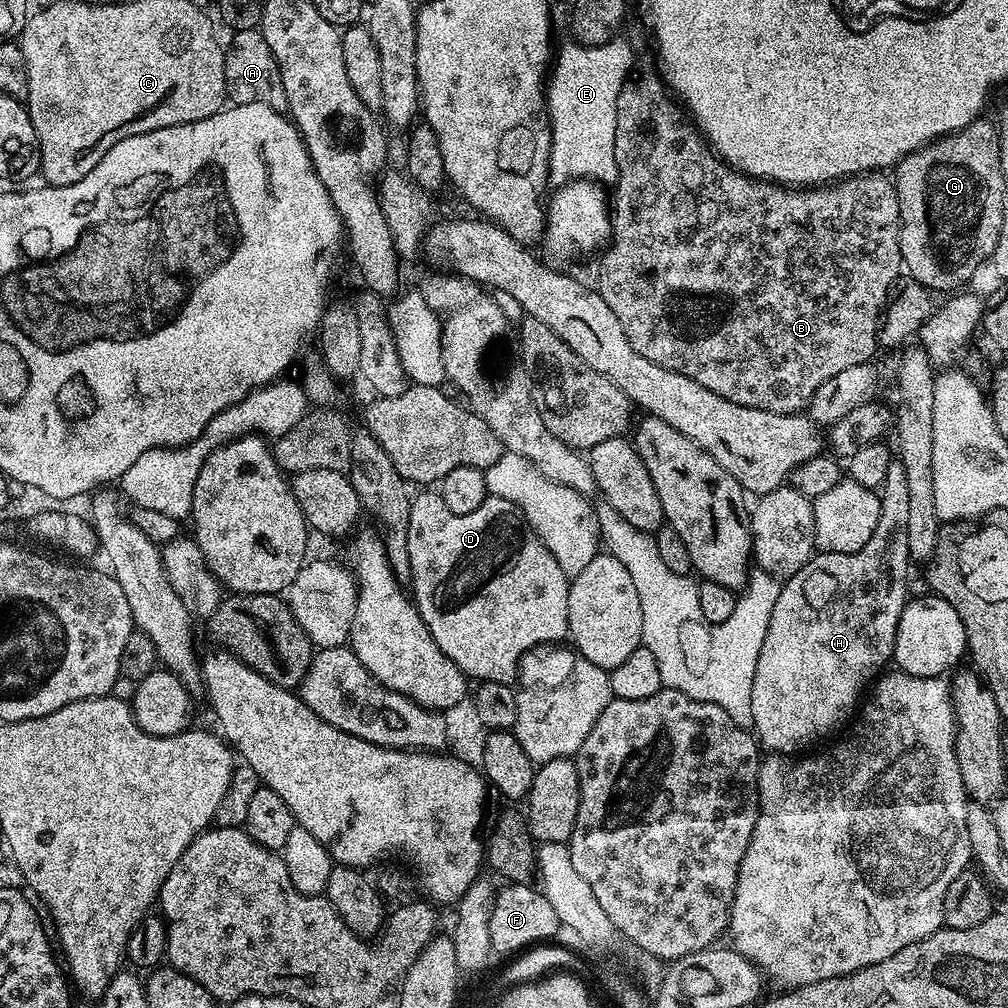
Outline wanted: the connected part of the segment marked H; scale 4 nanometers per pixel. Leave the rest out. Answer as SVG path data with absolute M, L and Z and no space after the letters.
M893 462L890 470L886 470L878 495L880 517L870 540L860 550L856 553L821 551L780 585L778 602L774 602L774 610L770 613L766 642L762 642L762 654L758 654L758 666L754 666L754 686L750 690L754 735L769 753L799 753L807 749L804 747L811 740L834 731L851 714L856 699L858 704L865 689L877 679L879 668L892 660L898 618L902 618L904 605L910 599L910 538L906 534L910 493L906 486L906 470L899 462Z

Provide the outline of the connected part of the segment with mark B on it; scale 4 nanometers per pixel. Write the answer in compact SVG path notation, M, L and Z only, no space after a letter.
M652 72L633 75L618 94L618 122L614 122L614 158L618 169L614 185L616 197L613 195L610 200L612 235L607 245L608 253L600 264L599 294L606 306L614 310L622 326L622 334L626 334L630 346L634 346L642 358L650 358L658 362L658 366L666 366L666 370L686 374L686 378L694 378L698 386L706 386L706 390L714 390L714 394L730 398L730 402L738 402L738 406L799 413L807 409L810 398L814 398L814 392L822 386L822 382L826 382L826 378L834 378L834 374L850 370L850 366L867 364L878 352L882 313L902 276L900 207L896 185L879 171L849 176L823 186L798 189L746 176L735 168L729 168L712 151L693 121L682 111L681 105L670 95L663 79Z

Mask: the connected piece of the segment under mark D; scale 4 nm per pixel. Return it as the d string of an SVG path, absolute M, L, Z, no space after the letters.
M424 490L421 496L417 495L412 501L410 510L410 526L408 527L408 545L410 546L410 570L412 578L410 581L410 592L414 597L416 609L420 612L420 617L426 622L434 642L456 663L464 675L476 682L489 680L490 682L502 682L503 684L512 684L517 679L520 670L520 660L534 648L541 646L552 646L557 642L563 641L568 633L567 622L567 596L570 578L554 562L554 554L540 541L534 534L534 530L524 520L522 510L514 502L506 502L506 498L501 496L489 495L487 500L478 506L471 514L454 514L450 506L446 506L443 495L436 490Z

